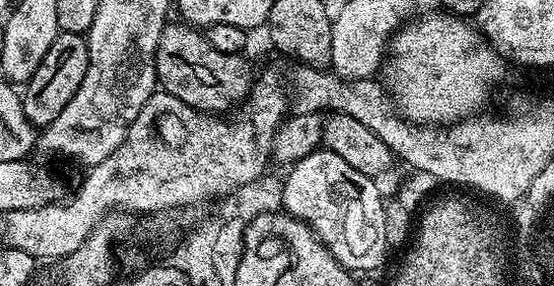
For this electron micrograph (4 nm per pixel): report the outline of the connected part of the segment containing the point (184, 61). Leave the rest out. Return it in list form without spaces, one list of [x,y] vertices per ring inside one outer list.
[[[180,20],[164,25],[156,48],[156,76],[159,85],[170,96],[178,96],[186,104],[209,114],[223,115],[228,106],[239,107],[253,87],[254,72],[248,67],[247,57],[218,52],[210,44],[207,33]]]

